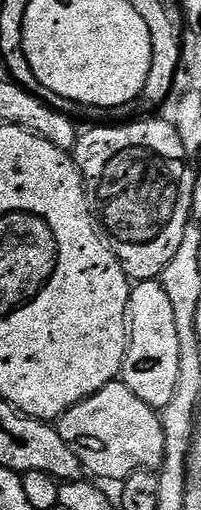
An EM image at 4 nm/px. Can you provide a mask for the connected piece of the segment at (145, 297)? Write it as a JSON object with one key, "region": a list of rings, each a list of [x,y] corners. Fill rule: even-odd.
{"region":[[[154,279],[139,280],[128,298],[128,348],[124,354],[122,382],[130,389],[130,393],[134,393],[134,397],[146,401],[146,405],[154,409],[170,405],[174,388],[178,386],[178,328],[174,326],[174,309],[166,289]]]}

